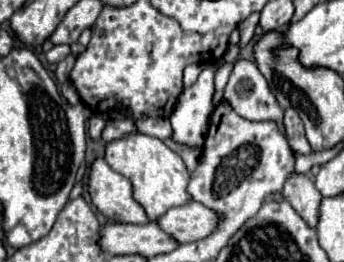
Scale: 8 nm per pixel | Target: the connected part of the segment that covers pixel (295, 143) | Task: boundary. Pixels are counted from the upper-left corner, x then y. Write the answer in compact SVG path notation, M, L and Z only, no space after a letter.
M294 108L284 110L284 132L286 132L286 140L290 144L290 148L294 150L294 154L310 154L312 148L304 136L304 124L298 116L298 112Z

